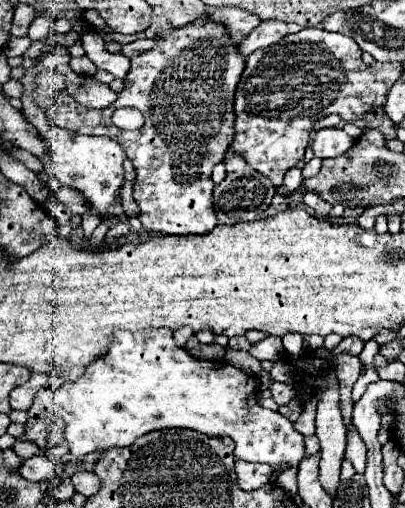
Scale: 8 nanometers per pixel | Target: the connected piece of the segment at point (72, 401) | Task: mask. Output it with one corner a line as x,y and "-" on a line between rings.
162,328
162,330
148,330
148,332
116,332
114,342
110,346
110,350
96,358
94,362
90,362
86,366
86,372
72,384
62,384
60,390
56,392
56,406
58,406
58,416
64,418
66,422
66,430
64,430
64,438
70,444
70,452
80,458
84,454
90,454
94,450
108,450
112,446
130,446
134,444
134,440
138,436
144,436
152,430
164,430
164,428
188,428
188,430
196,430
200,434
206,436
230,436
236,444
236,458
238,460
246,460
246,462
266,462
272,468
288,468
288,466
298,466
298,462
304,458
304,436
300,432
294,430
292,422
288,418
284,418
280,412
274,410
266,410
258,404
258,380
256,376
250,376
246,372
242,372
240,368
220,360
220,362
212,362
212,360
198,360
194,356
190,356
184,348
178,348
174,338
172,338
172,330

